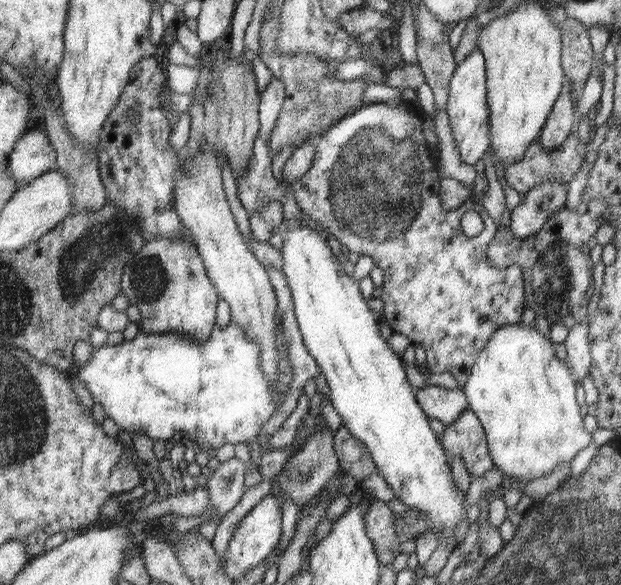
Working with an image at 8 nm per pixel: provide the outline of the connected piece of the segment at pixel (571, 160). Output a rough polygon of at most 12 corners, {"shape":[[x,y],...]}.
{"shape":[[574,132],[565,144],[531,143],[505,169],[508,185],[525,200],[545,180],[569,180],[585,161],[587,145]]}

